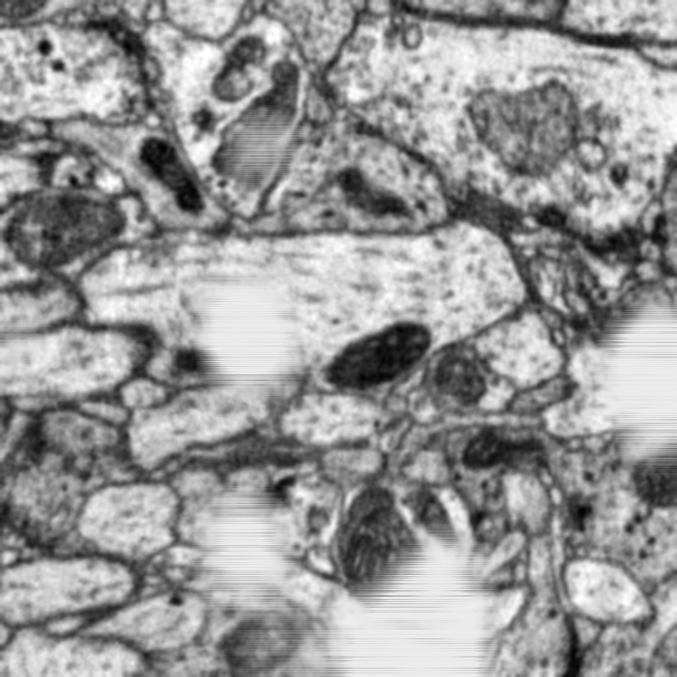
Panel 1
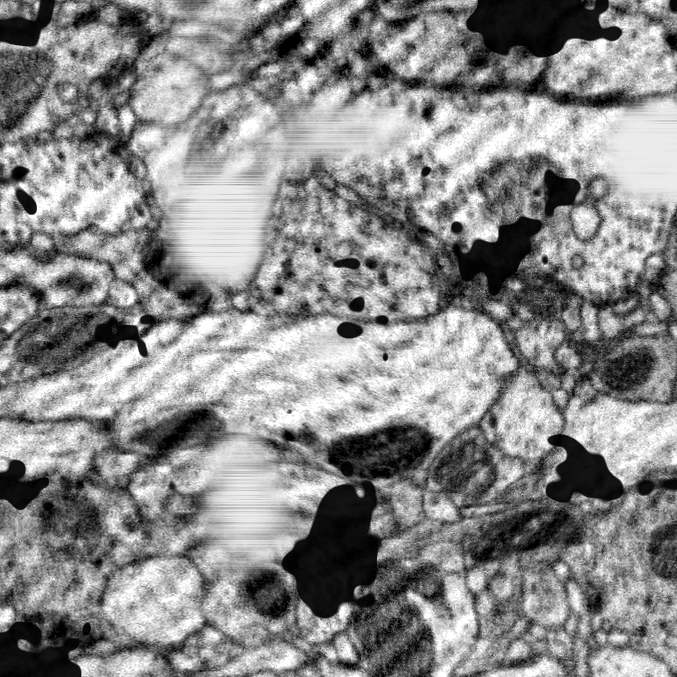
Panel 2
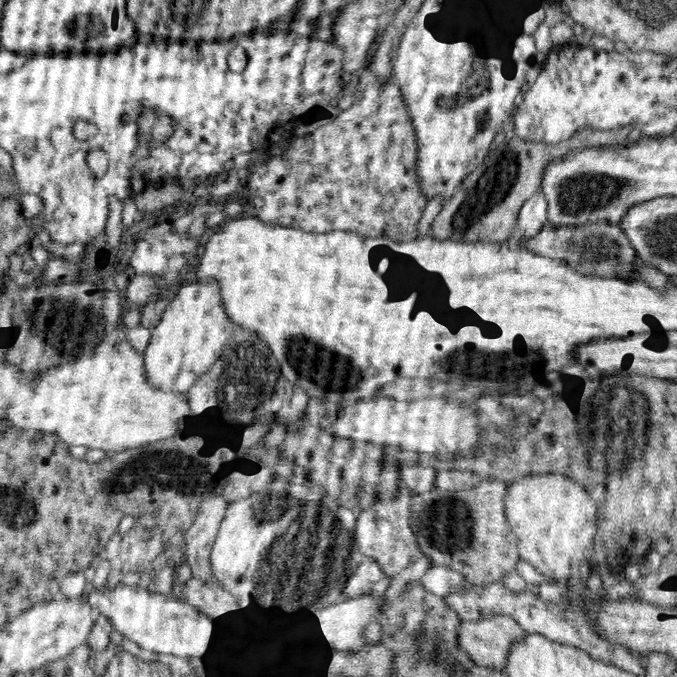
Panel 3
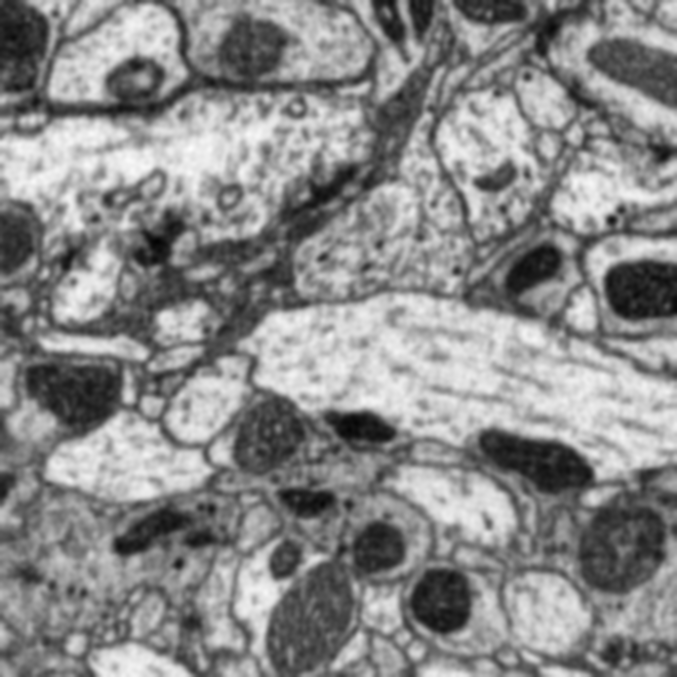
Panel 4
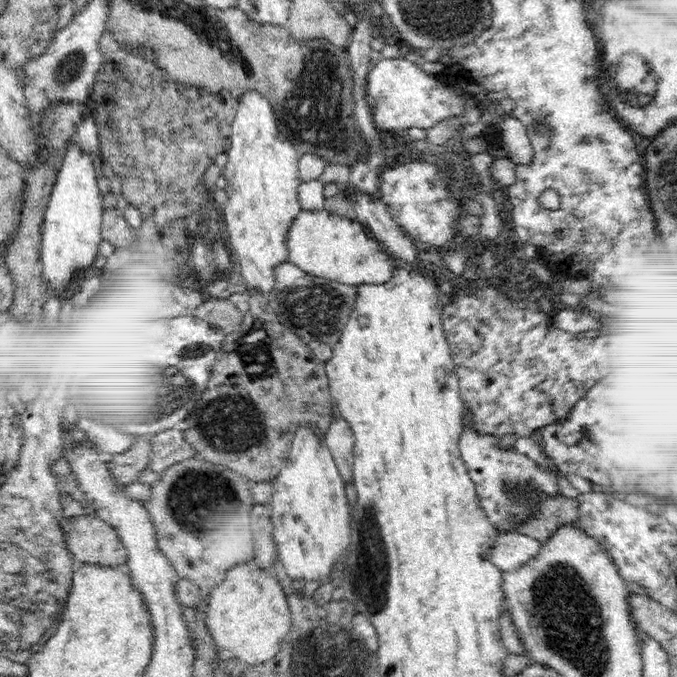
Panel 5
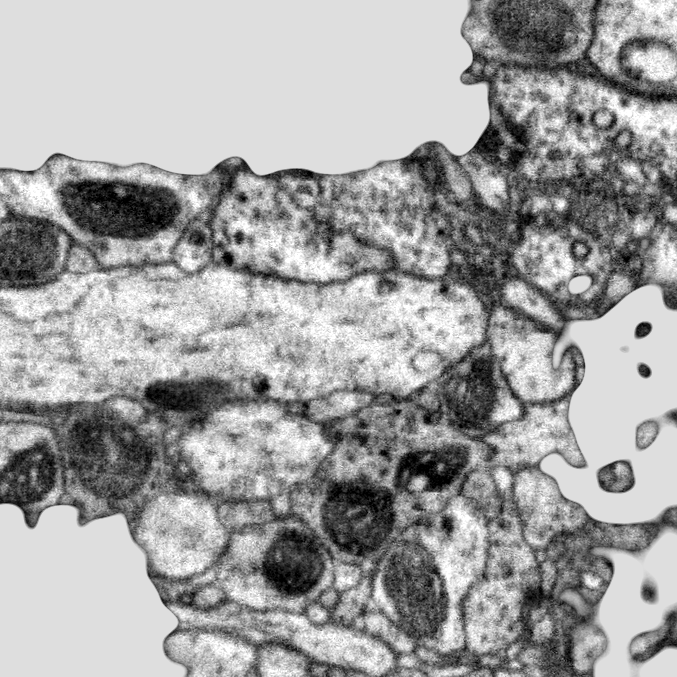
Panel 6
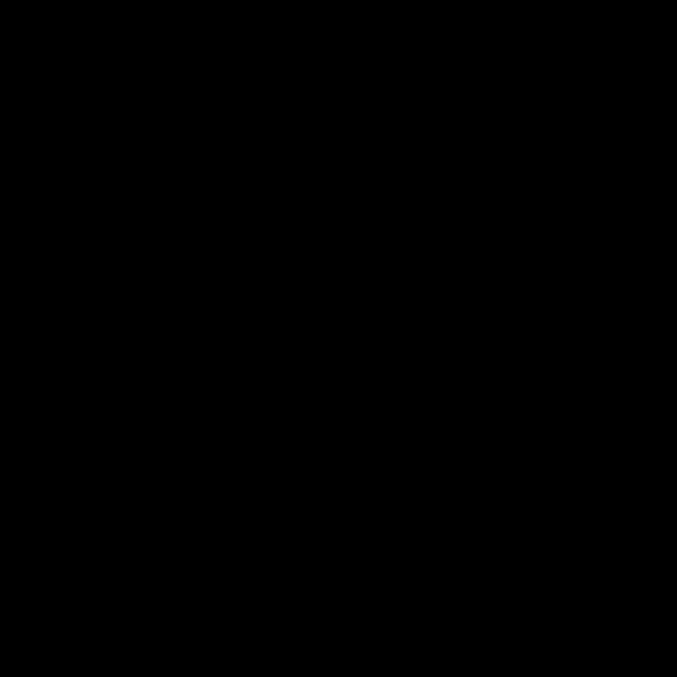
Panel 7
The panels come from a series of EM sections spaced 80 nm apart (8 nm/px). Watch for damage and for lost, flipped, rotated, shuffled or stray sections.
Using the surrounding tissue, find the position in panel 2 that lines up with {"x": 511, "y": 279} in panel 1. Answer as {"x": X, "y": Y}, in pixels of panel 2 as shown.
{"x": 509, "y": 356}

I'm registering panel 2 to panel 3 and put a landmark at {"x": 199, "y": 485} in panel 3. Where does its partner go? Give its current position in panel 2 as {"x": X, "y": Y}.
{"x": 493, "y": 551}

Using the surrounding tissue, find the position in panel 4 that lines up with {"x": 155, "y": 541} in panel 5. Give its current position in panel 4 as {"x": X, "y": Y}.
{"x": 459, "y": 658}

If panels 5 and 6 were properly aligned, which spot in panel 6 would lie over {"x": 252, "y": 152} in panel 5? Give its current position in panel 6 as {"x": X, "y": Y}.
{"x": 642, "y": 437}

